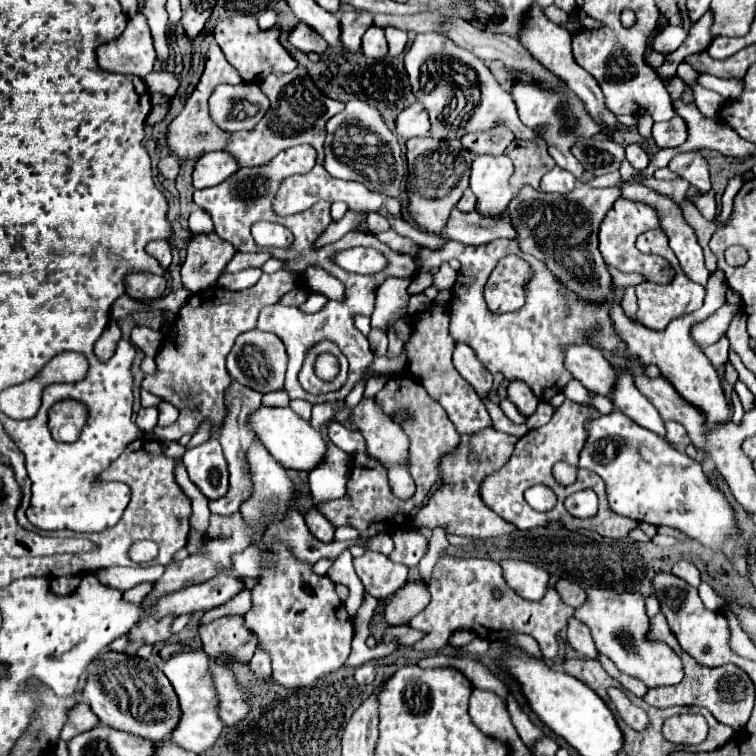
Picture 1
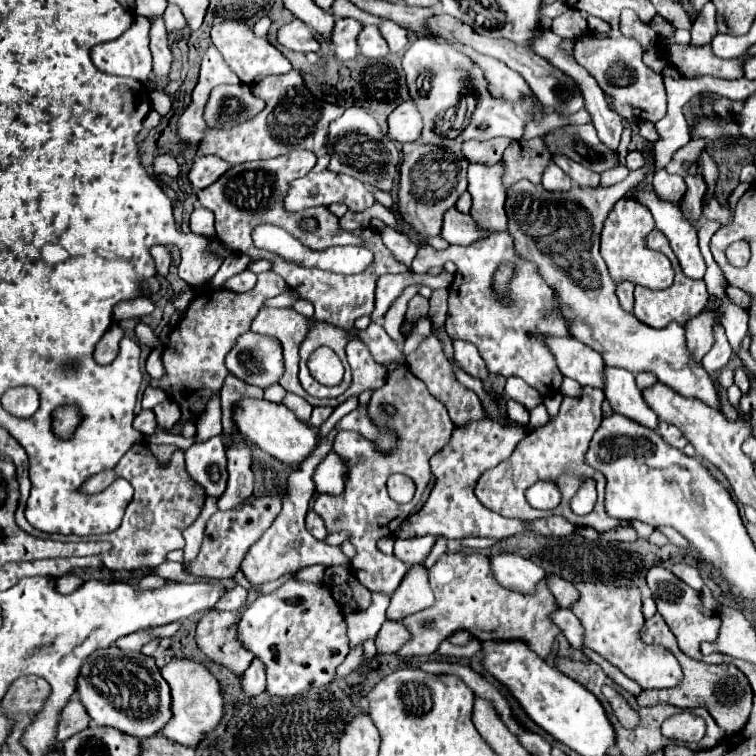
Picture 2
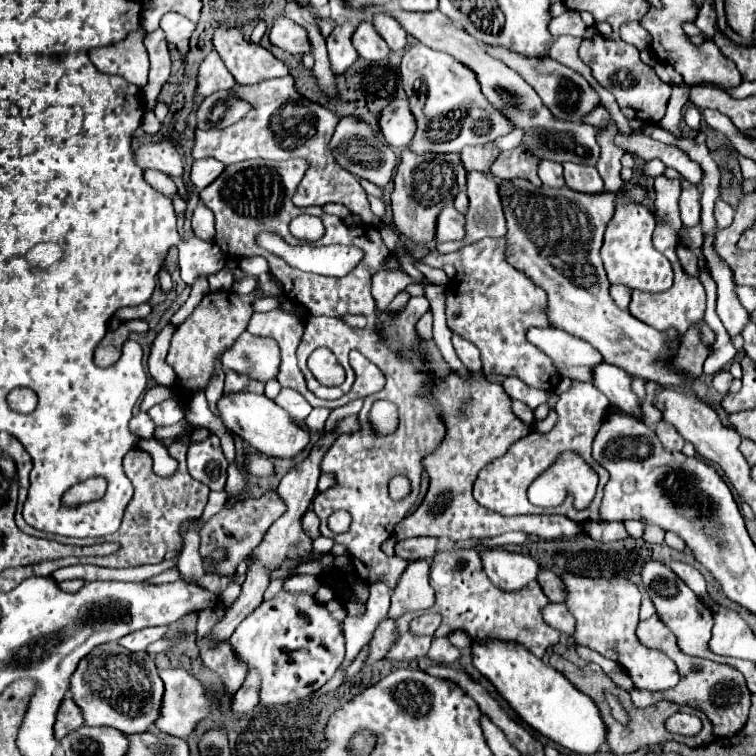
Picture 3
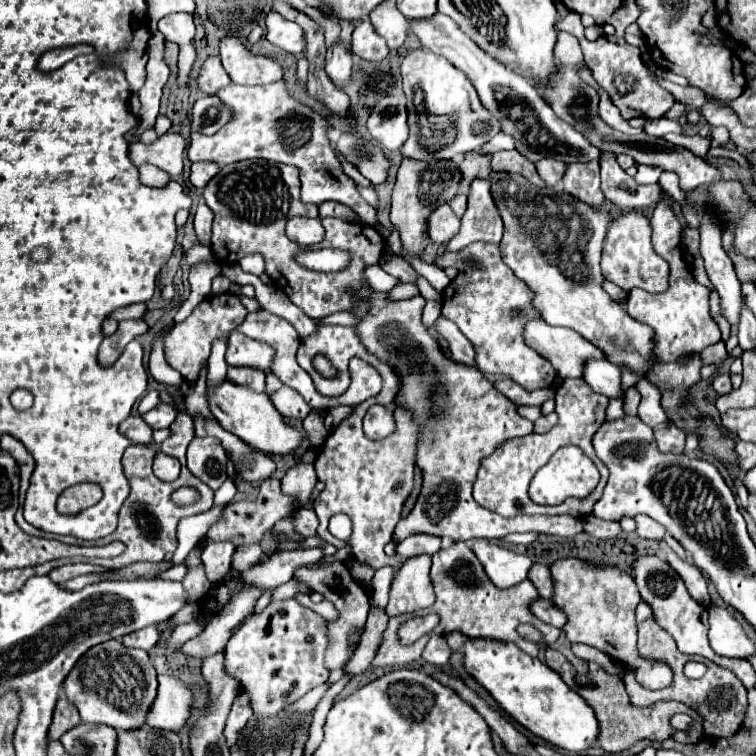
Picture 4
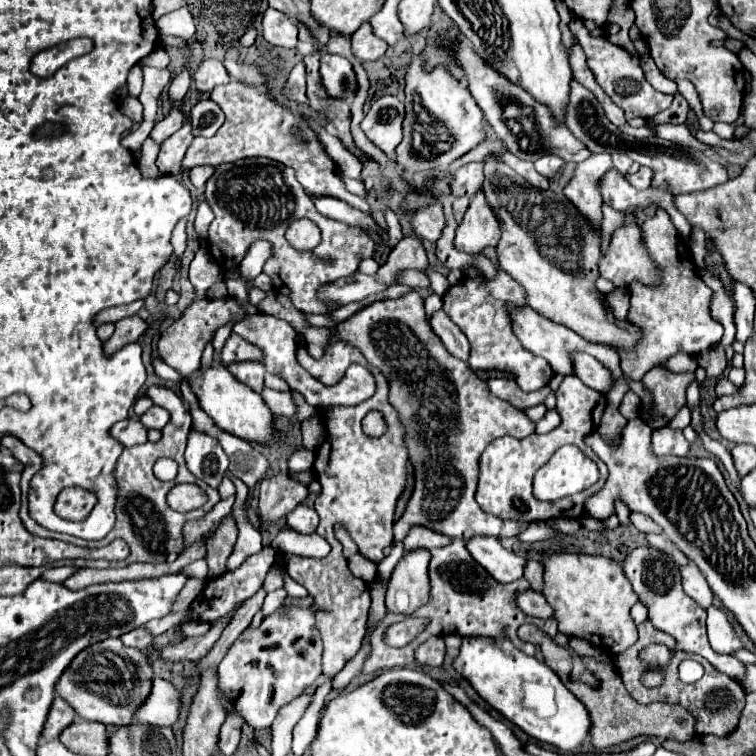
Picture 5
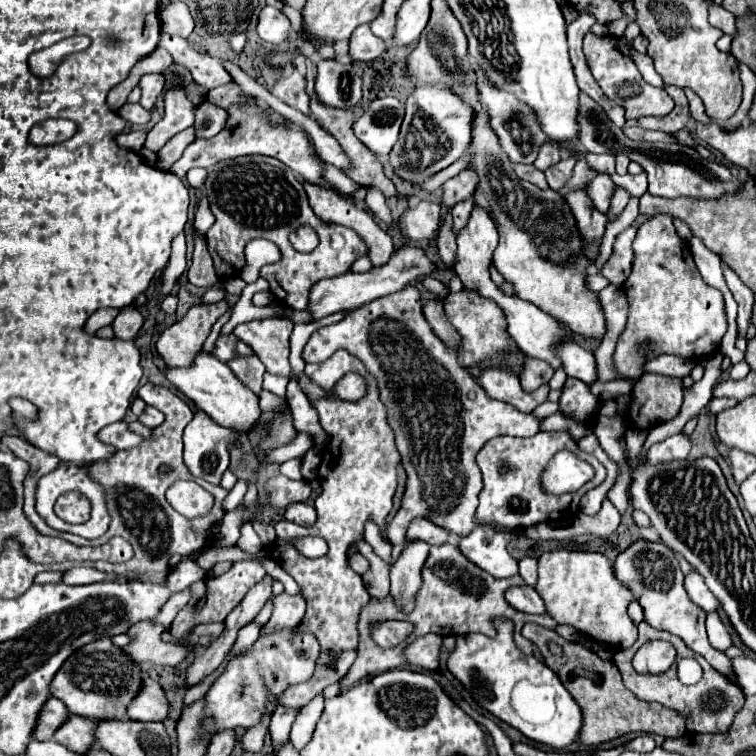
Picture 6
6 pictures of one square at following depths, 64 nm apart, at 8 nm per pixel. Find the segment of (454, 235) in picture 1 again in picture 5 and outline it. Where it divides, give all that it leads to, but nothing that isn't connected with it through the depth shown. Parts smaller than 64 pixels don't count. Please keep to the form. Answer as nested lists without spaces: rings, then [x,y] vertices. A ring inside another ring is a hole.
[[[434,202],[430,206],[418,208],[410,216],[410,224],[412,224],[412,232],[418,234],[418,238],[436,242],[440,238],[440,234],[442,234],[442,228],[444,228],[444,212],[442,212],[442,206]]]

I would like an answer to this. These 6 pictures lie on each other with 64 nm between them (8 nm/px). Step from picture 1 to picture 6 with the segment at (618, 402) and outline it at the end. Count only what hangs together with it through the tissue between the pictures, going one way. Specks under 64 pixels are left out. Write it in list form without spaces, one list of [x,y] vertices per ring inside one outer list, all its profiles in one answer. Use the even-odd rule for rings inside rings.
[[[560,340],[554,344],[556,358],[562,364],[562,370],[578,380],[584,380],[586,384],[592,384],[596,380],[596,360],[590,352],[582,350],[576,342]]]

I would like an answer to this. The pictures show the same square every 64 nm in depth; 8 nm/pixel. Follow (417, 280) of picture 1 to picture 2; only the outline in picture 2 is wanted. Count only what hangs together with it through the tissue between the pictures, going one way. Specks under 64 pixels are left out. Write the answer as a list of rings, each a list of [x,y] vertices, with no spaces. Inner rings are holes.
[[[414,284],[407,287],[403,293],[393,302],[384,317],[384,329],[390,338],[394,338],[396,342],[402,342],[402,334],[400,334],[400,326],[404,320],[407,311],[407,305],[411,298],[418,294],[421,284]]]

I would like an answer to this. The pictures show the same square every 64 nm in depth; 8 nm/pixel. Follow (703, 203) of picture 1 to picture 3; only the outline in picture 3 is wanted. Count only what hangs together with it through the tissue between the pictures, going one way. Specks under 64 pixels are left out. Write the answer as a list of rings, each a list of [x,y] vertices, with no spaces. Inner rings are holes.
[[[718,199],[714,206],[714,217],[718,228],[726,228],[730,226],[734,218],[734,209],[723,205],[723,201]]]

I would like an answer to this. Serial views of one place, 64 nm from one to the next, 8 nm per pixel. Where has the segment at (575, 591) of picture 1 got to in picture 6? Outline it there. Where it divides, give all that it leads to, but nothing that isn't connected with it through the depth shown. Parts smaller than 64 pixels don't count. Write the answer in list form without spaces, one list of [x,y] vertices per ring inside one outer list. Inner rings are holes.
[[[522,558],[520,562],[518,562],[518,572],[520,572],[520,576],[524,578],[524,582],[528,584],[528,586],[534,586],[536,584],[536,578],[538,578],[538,572],[536,572],[536,560],[534,558]]]

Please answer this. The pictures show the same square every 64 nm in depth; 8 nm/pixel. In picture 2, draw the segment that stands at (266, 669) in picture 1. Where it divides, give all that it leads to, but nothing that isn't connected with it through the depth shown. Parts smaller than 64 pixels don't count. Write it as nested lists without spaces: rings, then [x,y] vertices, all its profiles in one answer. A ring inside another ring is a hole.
[[[252,660],[252,664],[248,666],[248,670],[244,672],[242,678],[242,692],[250,698],[256,698],[258,694],[262,694],[266,688],[266,674],[264,674],[264,666],[260,660]]]

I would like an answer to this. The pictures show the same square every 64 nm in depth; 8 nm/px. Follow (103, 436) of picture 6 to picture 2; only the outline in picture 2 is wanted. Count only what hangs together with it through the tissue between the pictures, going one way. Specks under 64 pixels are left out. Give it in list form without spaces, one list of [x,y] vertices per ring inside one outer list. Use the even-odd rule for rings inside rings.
[[[142,410],[142,412],[134,418],[134,428],[136,428],[138,432],[142,432],[144,436],[154,434],[154,430],[156,430],[154,412],[152,412],[152,410]]]

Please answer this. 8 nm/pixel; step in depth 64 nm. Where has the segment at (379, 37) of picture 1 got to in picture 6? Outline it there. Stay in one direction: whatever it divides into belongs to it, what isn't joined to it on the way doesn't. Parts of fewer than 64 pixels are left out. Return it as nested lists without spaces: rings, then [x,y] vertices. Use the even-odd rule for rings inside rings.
[[[362,24],[352,32],[352,38],[350,38],[350,58],[352,60],[370,62],[370,60],[378,58],[384,52],[384,48],[386,48],[384,40],[376,38],[370,32],[368,24]]]

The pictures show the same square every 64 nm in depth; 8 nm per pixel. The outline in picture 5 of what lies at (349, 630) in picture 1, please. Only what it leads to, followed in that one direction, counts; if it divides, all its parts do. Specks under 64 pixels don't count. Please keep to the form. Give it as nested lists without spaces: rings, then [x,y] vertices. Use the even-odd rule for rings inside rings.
[[[292,608],[286,614],[276,610],[262,620],[260,628],[244,630],[218,666],[218,690],[222,690],[226,714],[240,714],[254,730],[270,726],[280,706],[300,696],[322,674],[320,658],[322,640],[314,628],[312,610]]]

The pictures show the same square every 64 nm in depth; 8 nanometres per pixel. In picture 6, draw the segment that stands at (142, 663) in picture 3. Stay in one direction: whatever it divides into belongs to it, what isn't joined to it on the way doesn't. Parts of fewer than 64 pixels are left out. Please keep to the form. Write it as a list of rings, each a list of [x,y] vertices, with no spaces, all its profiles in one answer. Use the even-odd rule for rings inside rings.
[[[102,638],[98,642],[90,642],[80,648],[80,668],[78,668],[78,652],[74,652],[64,664],[62,670],[50,682],[50,696],[62,700],[72,714],[86,718],[126,718],[128,702],[140,690],[140,670],[128,660],[120,648],[112,646],[110,638]]]

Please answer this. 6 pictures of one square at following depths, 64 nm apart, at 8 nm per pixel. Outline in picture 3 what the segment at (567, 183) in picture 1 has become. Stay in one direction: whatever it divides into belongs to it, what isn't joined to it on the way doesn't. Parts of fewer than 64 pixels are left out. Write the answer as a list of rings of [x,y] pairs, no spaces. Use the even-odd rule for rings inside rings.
[[[542,160],[538,164],[538,176],[540,176],[544,186],[550,186],[550,188],[562,188],[564,186],[564,176],[562,176],[562,164],[560,162]]]

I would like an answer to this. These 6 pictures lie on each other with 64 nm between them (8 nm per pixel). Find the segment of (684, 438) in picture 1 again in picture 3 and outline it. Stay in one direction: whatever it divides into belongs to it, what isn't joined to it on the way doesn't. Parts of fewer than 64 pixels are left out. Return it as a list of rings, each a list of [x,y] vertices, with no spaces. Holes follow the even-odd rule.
[[[660,422],[656,426],[656,434],[658,434],[658,440],[662,442],[662,446],[670,452],[680,452],[682,446],[684,446],[684,438],[678,434],[678,430],[674,426],[670,426],[668,422]]]

